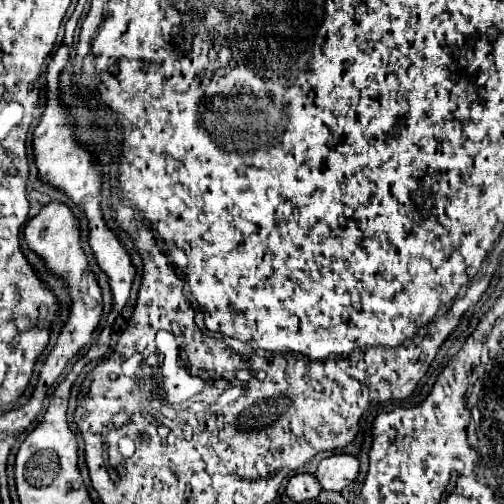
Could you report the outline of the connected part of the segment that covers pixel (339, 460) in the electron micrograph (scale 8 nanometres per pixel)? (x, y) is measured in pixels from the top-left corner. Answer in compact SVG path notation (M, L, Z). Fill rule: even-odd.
M346 453L330 455L320 461L316 469L316 479L326 491L340 491L342 487L350 485L358 475L358 459Z

